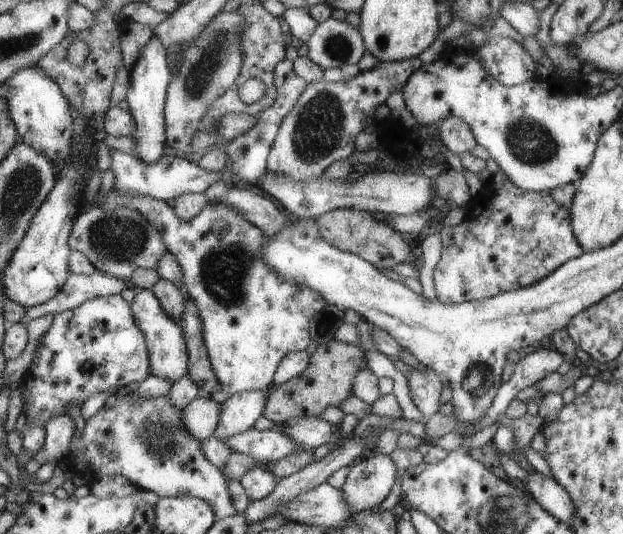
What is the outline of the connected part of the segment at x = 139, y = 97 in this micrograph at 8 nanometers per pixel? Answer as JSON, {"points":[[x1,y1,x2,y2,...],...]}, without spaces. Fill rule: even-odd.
{"points":[[152,35,150,41,142,47,140,57,129,70,129,76,127,101,130,104,130,114,136,123,136,131,131,133,131,137,137,140,134,154,142,157,144,161,156,163,162,158,168,136,165,129,165,100,168,96,170,81,173,80,168,53,156,35]]}

